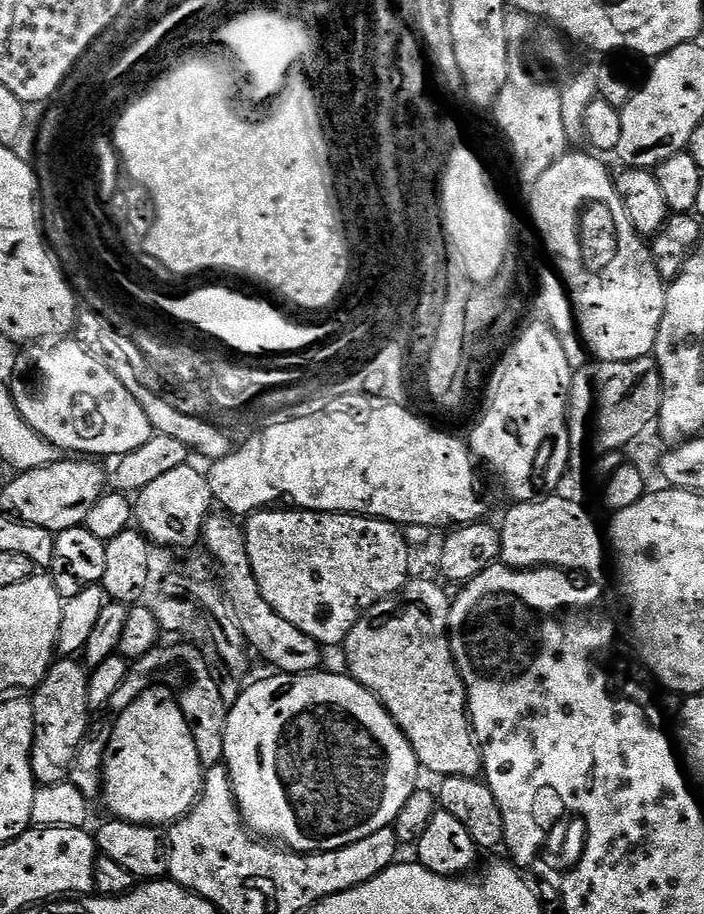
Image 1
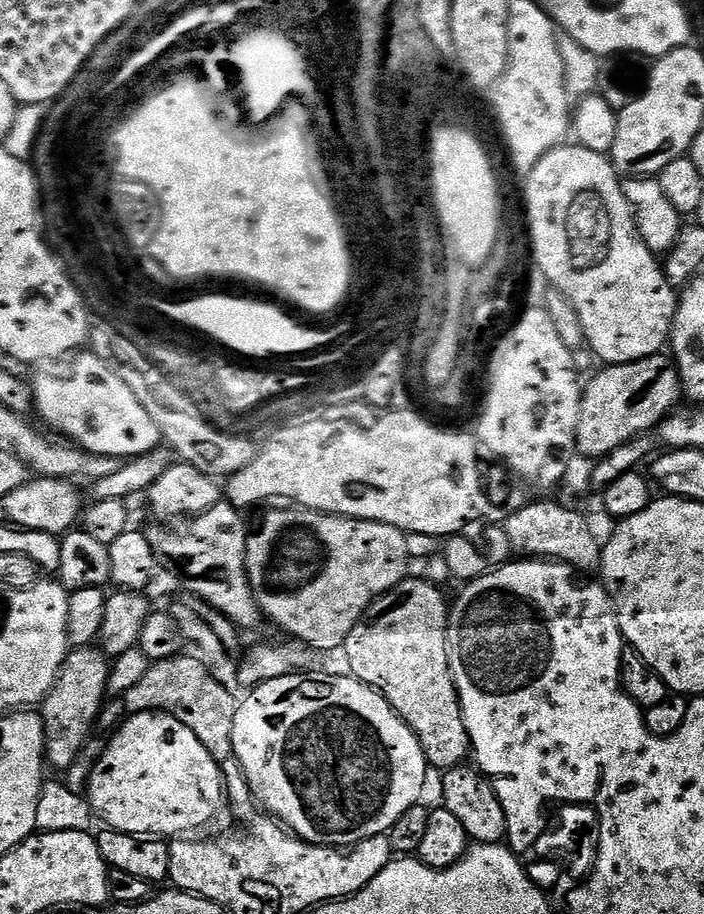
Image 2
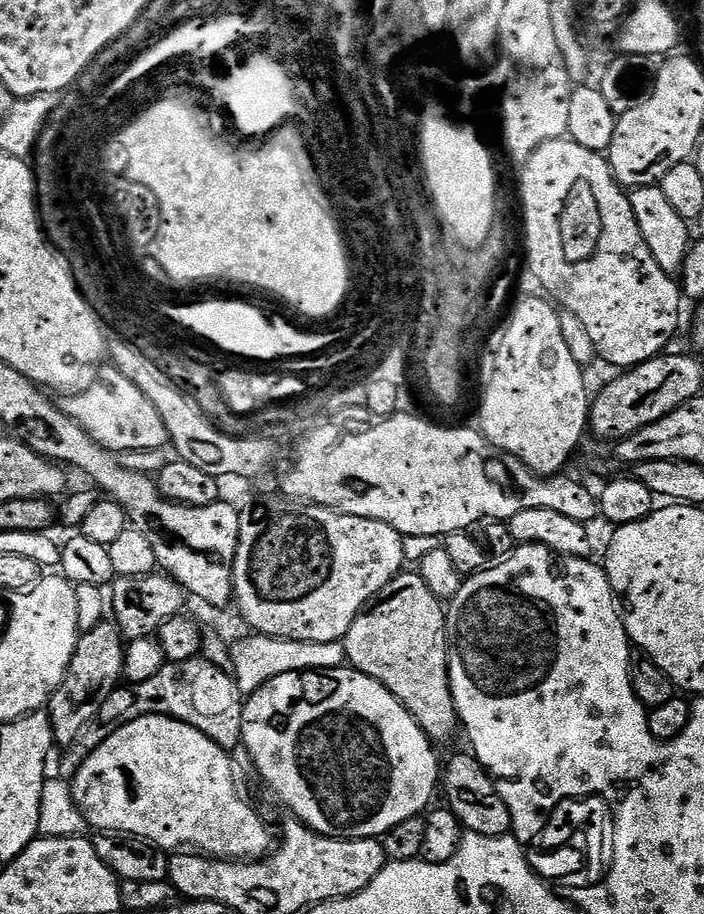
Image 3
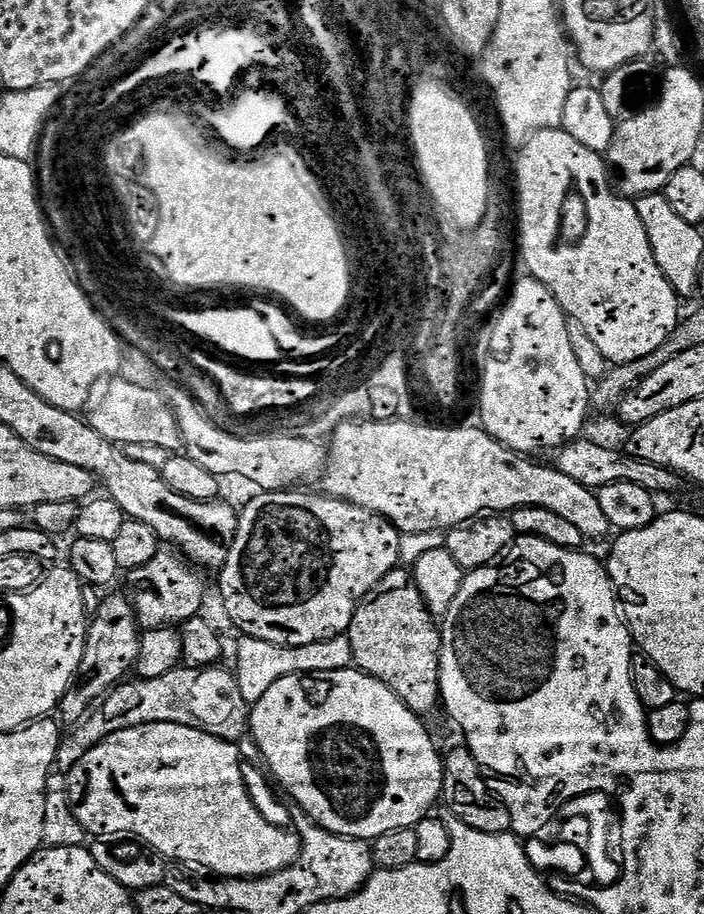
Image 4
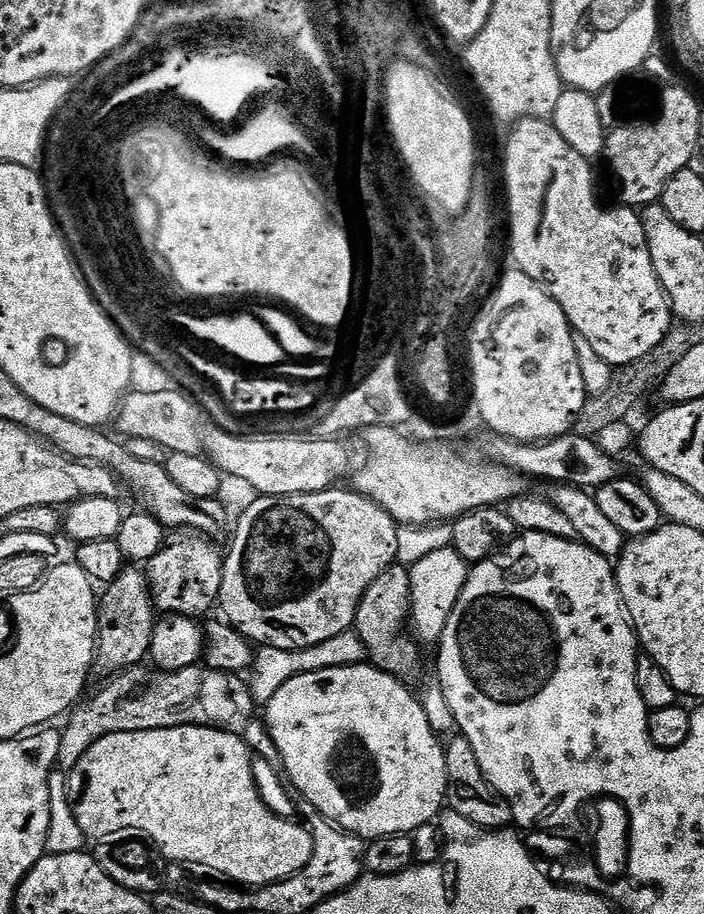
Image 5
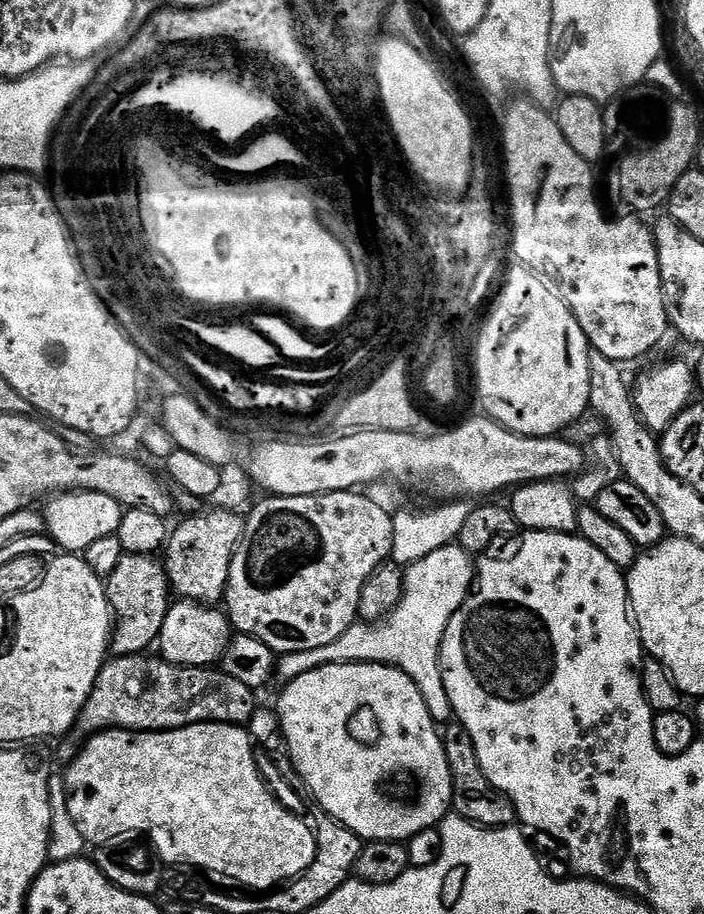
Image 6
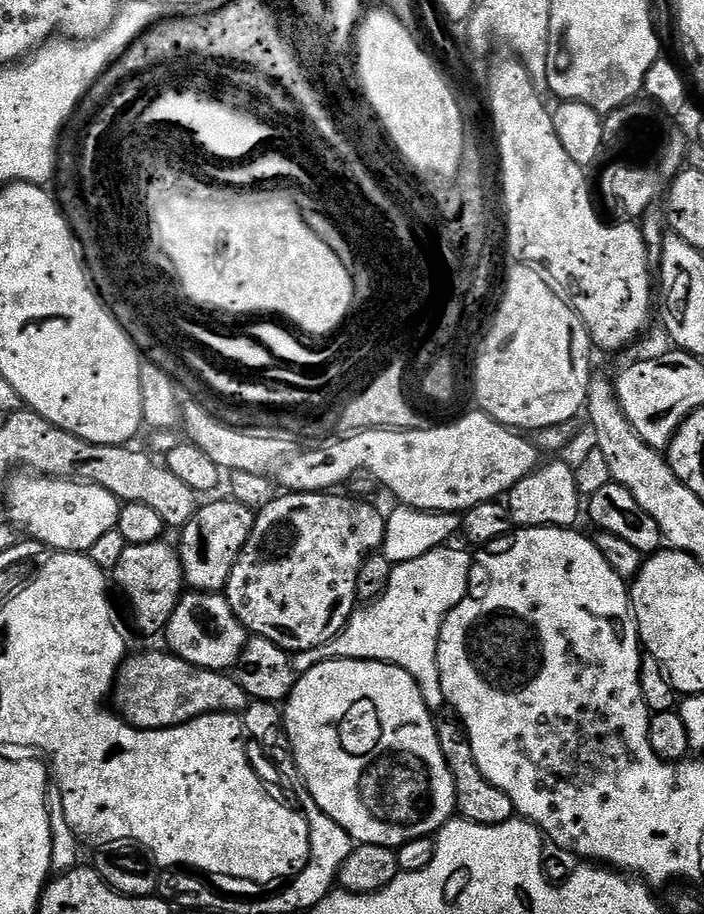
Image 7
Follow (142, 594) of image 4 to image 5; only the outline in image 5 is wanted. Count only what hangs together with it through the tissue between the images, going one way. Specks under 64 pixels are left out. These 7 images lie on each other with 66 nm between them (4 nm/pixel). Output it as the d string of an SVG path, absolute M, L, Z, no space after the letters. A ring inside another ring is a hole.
M176 530L171 533L170 542L165 543L160 552L148 560L148 591L152 594L152 603L157 613L201 618L200 616L206 615L211 608L217 607L224 573L224 556L221 549L219 552L212 544L215 543L209 537L195 530Z

